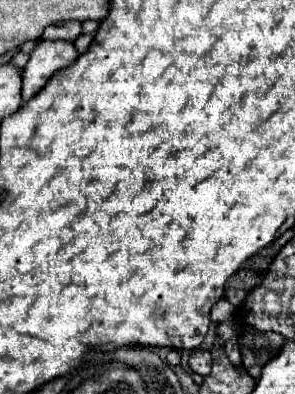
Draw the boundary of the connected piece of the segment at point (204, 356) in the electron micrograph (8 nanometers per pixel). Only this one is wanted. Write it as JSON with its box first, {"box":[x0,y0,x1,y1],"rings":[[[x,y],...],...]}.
{"box":[188,350,212,376],"rings":[[[194,350],[194,352],[190,354],[188,366],[190,366],[192,372],[196,372],[196,374],[200,374],[200,376],[208,376],[208,374],[210,374],[210,366],[212,366],[210,352],[208,352],[208,350]]]}

